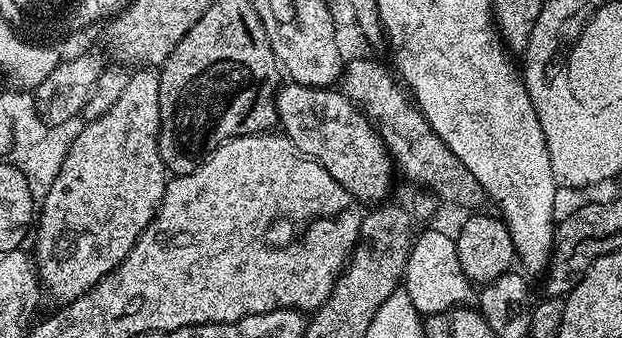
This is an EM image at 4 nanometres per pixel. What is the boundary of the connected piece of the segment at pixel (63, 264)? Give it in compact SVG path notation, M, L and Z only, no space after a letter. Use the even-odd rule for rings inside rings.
M141 68L128 75L125 90L115 105L101 114L101 118L86 121L80 133L73 138L60 172L41 199L37 227L33 232L33 259L42 291L59 300L60 305L81 298L90 288L97 286L101 278L113 272L129 250L133 250L137 238L141 238L145 226L149 226L161 206L169 173L159 153L160 118L159 72L153 68Z

